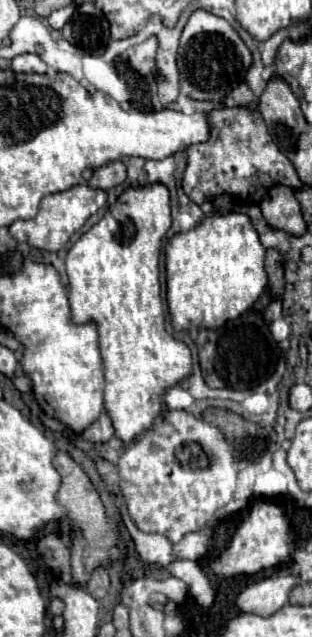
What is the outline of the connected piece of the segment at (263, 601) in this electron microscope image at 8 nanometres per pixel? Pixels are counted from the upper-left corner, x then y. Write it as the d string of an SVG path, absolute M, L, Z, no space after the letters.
M294 576L262 578L240 590L240 594L236 596L236 606L248 614L272 616L288 602L288 592L294 584Z

